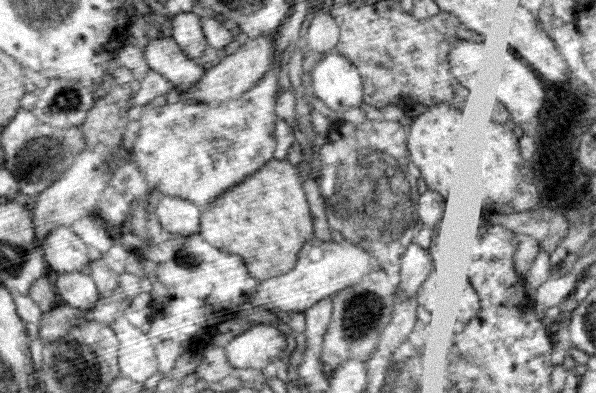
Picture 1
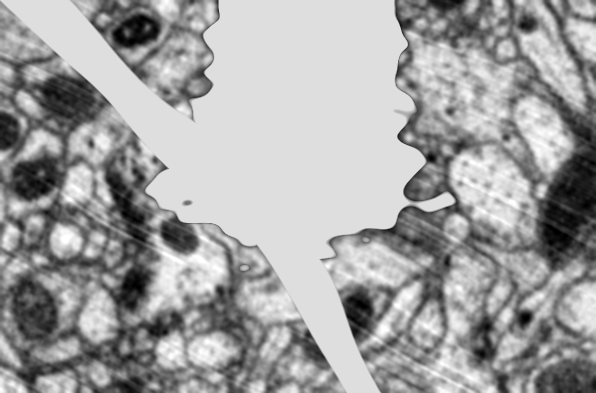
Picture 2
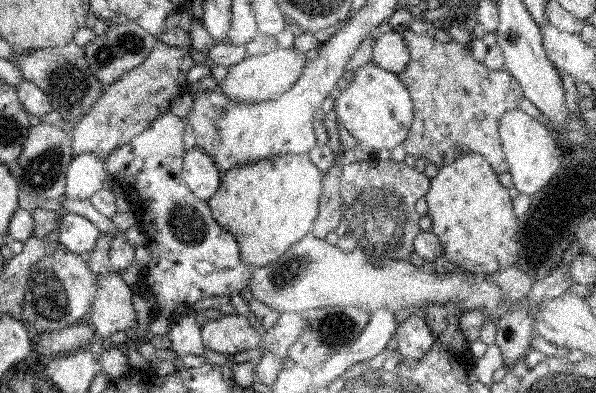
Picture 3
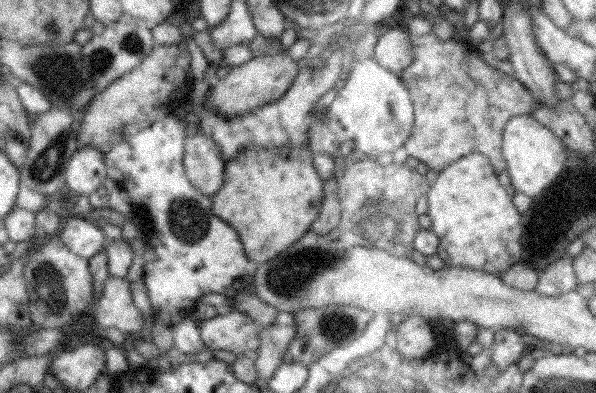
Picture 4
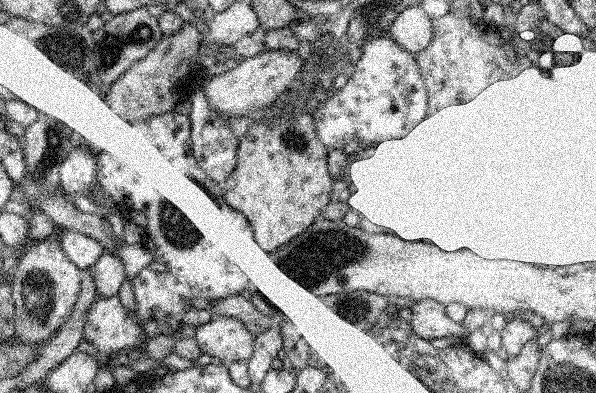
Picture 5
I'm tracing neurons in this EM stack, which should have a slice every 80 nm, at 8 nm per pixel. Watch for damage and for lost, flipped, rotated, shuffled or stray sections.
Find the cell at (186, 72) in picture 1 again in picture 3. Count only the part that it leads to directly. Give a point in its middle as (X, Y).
(218, 11)

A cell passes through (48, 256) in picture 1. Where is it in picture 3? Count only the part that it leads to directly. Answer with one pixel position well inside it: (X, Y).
(87, 173)

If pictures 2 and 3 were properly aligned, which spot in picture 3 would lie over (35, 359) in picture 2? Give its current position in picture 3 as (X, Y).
(48, 348)

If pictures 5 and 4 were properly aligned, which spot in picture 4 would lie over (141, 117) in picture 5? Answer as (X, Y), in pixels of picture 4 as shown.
(131, 129)

